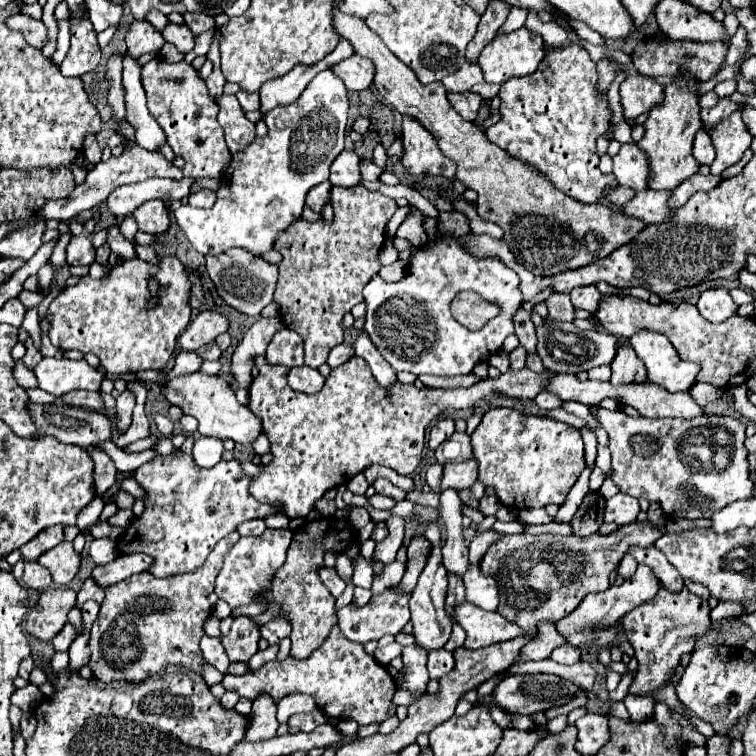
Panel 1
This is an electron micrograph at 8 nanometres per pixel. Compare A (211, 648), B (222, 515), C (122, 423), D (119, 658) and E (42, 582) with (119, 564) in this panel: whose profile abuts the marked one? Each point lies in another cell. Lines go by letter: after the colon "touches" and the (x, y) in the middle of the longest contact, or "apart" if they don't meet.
A: apart
B: touches (139, 552)
C: apart
D: touches (125, 578)
E: apart

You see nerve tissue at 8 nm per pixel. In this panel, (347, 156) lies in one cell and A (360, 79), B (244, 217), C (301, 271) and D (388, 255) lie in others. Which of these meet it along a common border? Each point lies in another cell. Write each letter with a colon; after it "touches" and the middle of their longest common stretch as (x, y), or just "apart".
A: apart
B: touches (332, 162)
C: touches (346, 186)
D: apart

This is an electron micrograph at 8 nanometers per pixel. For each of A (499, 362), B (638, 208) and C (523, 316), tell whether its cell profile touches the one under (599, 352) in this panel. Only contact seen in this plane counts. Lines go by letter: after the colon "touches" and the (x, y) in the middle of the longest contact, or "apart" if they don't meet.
A: apart
B: apart
C: touches (536, 339)

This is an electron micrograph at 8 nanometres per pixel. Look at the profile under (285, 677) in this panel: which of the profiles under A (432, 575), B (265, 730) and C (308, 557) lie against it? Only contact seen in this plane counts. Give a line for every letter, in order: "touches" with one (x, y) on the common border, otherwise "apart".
A: apart
B: touches (267, 694)
C: touches (315, 649)

